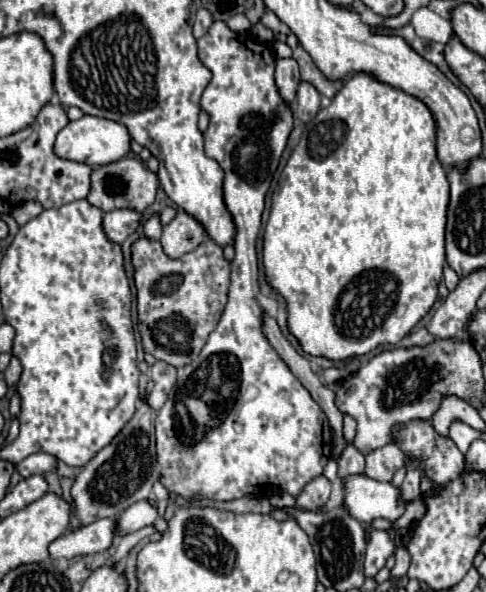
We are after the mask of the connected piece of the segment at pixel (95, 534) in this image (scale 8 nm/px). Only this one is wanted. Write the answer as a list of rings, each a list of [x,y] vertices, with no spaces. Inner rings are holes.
[[[100,518],[98,522],[92,522],[88,526],[78,526],[76,530],[68,530],[62,536],[58,536],[54,542],[50,542],[48,546],[50,560],[58,558],[72,560],[76,556],[108,550],[114,534],[116,534],[116,522],[110,518]]]

